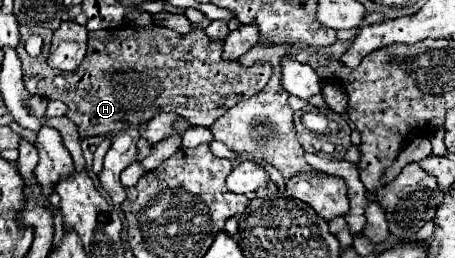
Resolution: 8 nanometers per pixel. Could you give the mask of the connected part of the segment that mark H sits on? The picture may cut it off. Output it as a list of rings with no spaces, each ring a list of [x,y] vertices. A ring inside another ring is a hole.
[[[149,24],[145,28],[89,32],[87,56],[75,72],[59,72],[49,68],[45,52],[35,58],[25,52],[25,40],[37,32],[47,44],[51,30],[31,30],[19,26],[21,40],[17,52],[23,64],[25,88],[41,98],[65,102],[69,108],[67,118],[77,124],[81,138],[105,136],[109,132],[119,132],[125,126],[137,128],[159,112],[175,112],[177,116],[183,116],[191,126],[209,128],[239,100],[247,100],[263,90],[271,78],[269,64],[243,68],[239,62],[227,62],[223,76],[207,76],[207,72],[219,72],[215,68],[219,68],[221,62],[221,48],[217,50],[217,44],[213,44],[201,28],[195,28],[187,36],[157,24]]]

